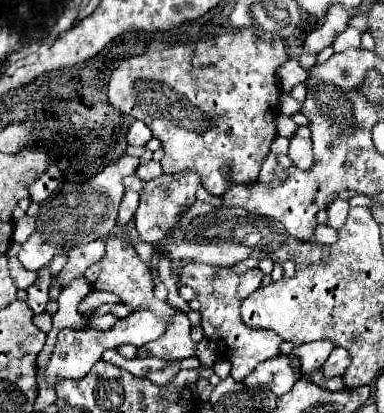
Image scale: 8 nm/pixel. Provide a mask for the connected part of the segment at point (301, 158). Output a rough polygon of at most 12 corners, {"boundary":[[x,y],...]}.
{"boundary":[[300,126],[290,138],[288,156],[300,170],[314,164],[312,136]]}

